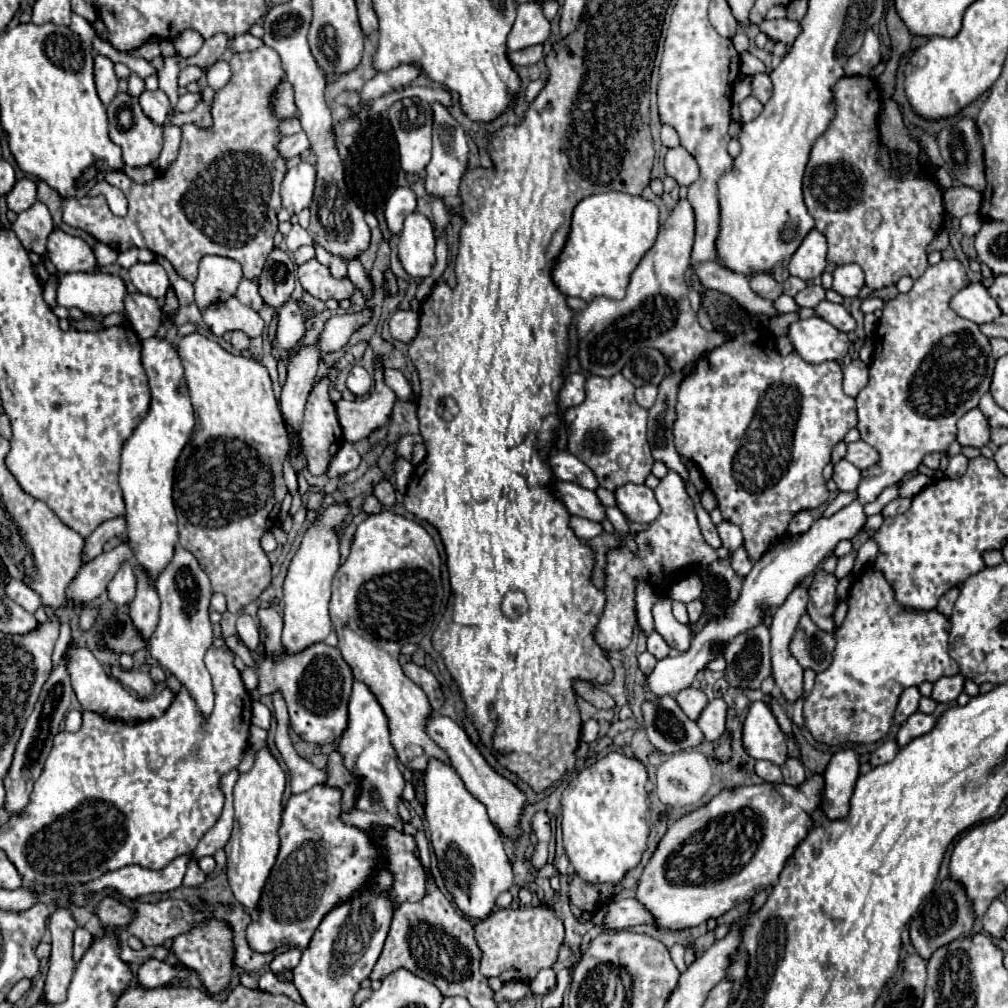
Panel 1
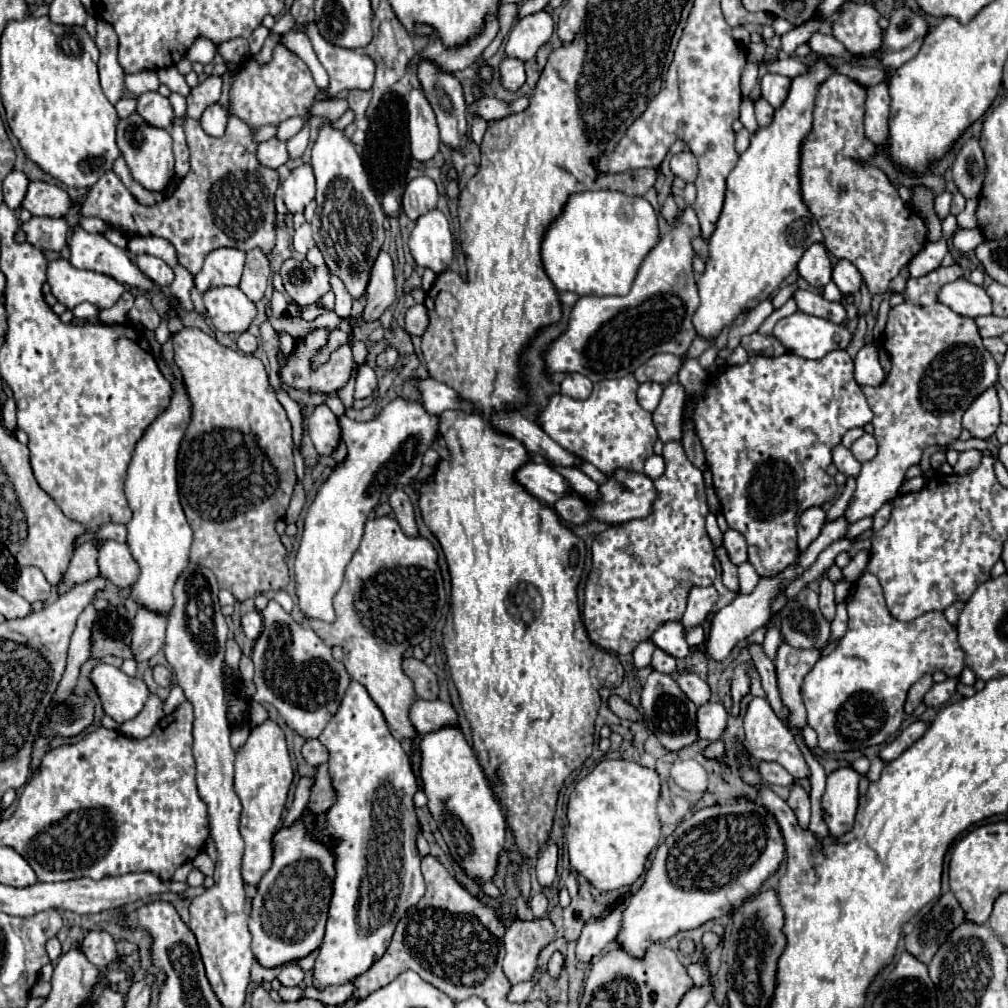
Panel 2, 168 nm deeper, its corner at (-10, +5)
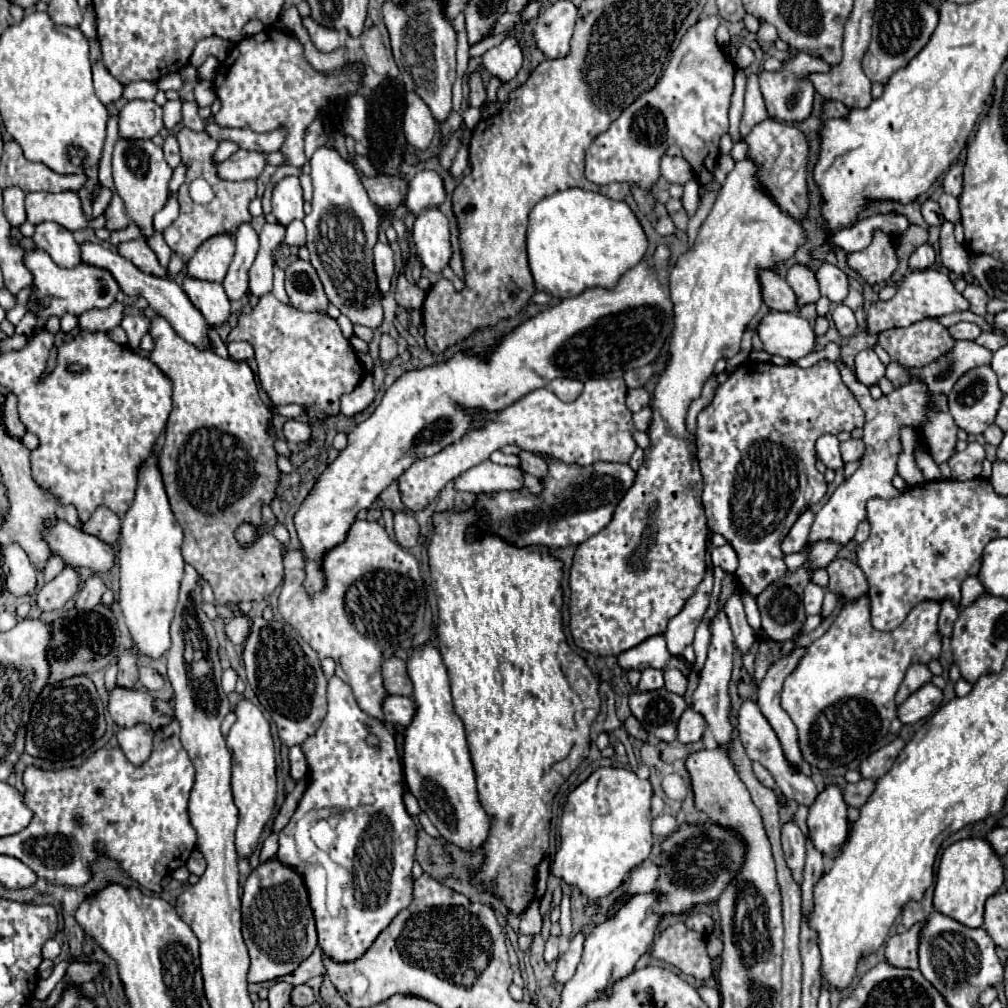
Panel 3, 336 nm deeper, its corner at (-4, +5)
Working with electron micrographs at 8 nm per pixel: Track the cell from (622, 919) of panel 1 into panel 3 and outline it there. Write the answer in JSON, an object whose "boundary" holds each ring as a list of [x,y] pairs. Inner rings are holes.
{"boundary":[[[577,933],[571,941],[569,941],[569,949],[557,959],[557,971],[555,971],[555,981],[559,983],[567,983],[579,965],[581,953],[583,953],[583,943],[585,943],[585,933]]]}

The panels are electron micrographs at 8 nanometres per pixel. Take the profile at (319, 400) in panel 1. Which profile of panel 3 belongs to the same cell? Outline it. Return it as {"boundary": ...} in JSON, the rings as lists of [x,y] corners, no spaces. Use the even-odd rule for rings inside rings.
{"boundary":[[[289,419],[285,425],[283,425],[283,433],[285,433],[285,439],[287,441],[309,441],[311,439],[311,425],[309,423],[303,423],[303,421],[295,421],[295,419]]]}

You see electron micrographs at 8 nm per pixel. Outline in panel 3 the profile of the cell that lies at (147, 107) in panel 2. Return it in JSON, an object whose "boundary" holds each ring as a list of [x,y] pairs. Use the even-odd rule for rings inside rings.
{"boundary":[[[133,99],[119,111],[119,135],[123,139],[153,139],[163,129],[163,111],[155,101]]]}

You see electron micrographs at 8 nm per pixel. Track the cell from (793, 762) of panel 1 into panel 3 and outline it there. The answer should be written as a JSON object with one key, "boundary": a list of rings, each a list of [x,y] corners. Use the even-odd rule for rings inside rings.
{"boundary":[[[789,821],[781,827],[781,841],[787,865],[793,871],[795,881],[801,883],[801,873],[805,865],[805,837],[795,821]]]}

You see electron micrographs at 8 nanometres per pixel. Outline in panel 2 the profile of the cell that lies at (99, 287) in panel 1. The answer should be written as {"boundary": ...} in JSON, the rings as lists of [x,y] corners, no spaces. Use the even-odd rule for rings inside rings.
{"boundary":[[[55,259],[47,265],[47,283],[51,293],[67,309],[75,309],[87,301],[97,309],[107,309],[117,303],[125,287],[109,275],[73,267],[67,259]]]}

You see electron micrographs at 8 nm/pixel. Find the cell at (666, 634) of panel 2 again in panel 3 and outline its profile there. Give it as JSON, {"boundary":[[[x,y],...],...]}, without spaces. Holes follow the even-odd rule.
{"boundary":[[[661,633],[651,635],[651,639],[645,639],[637,647],[633,647],[617,657],[617,661],[623,669],[639,669],[639,671],[643,671],[647,667],[663,669],[669,659],[671,659],[671,653],[667,651],[667,641]]]}

